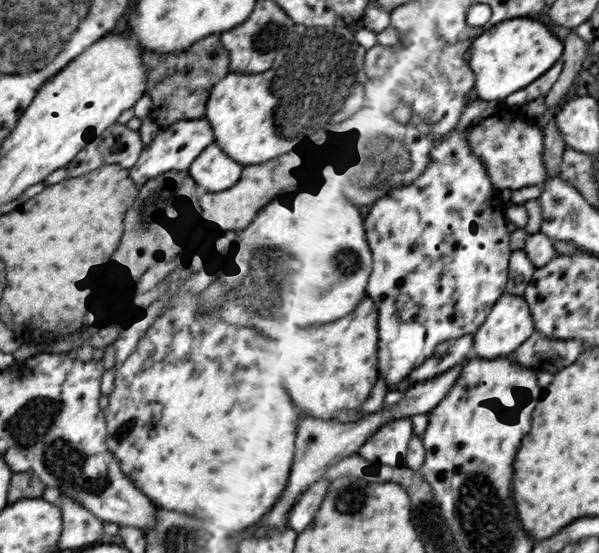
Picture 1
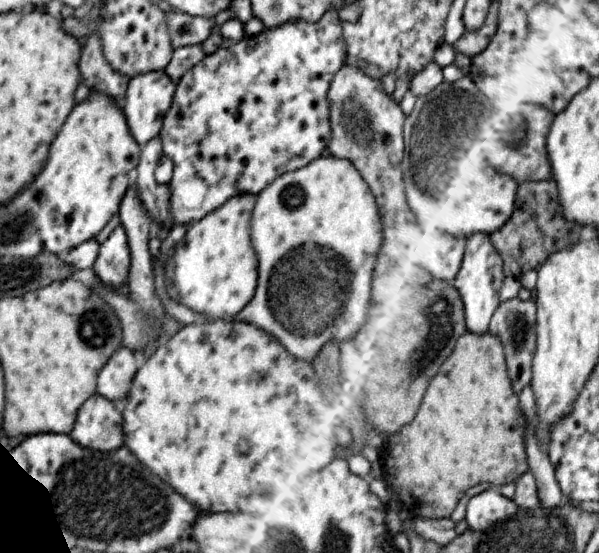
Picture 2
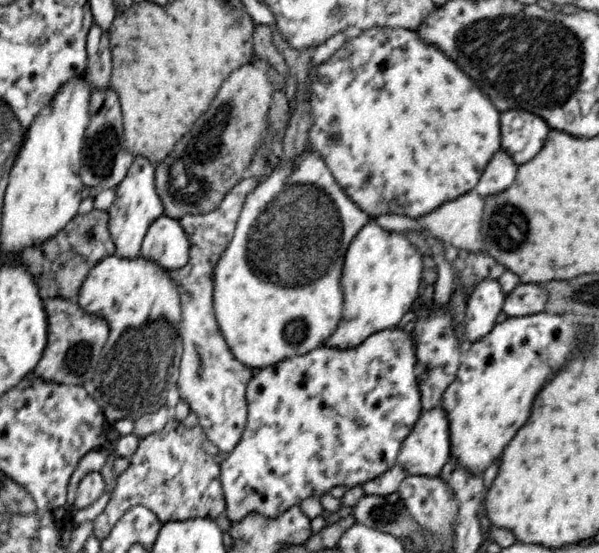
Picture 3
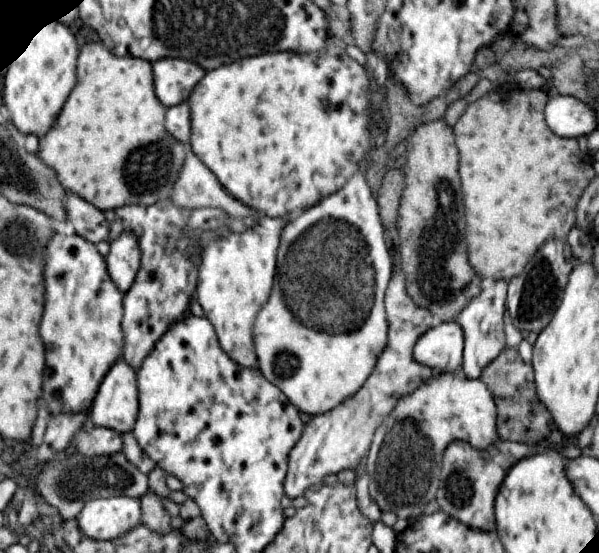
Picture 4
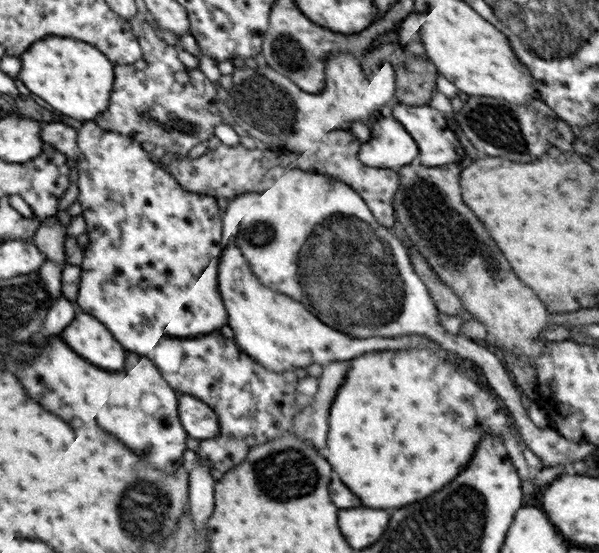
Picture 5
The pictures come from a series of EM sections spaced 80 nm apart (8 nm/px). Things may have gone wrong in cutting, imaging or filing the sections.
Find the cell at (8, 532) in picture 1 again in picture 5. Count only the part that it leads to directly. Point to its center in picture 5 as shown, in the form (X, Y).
(588, 512)

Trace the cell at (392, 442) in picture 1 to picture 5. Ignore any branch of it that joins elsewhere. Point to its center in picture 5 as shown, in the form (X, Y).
(201, 422)

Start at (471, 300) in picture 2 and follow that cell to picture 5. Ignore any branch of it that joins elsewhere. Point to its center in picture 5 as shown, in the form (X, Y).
(438, 145)

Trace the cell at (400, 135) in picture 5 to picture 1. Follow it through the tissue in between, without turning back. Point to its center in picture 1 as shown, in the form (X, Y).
(213, 173)

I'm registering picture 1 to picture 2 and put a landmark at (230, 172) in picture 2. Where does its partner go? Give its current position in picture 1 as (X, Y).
(400, 297)

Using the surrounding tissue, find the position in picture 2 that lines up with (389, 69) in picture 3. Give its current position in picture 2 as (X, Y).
(242, 471)

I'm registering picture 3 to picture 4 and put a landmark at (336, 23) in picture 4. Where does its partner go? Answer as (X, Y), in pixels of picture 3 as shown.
(406, 8)

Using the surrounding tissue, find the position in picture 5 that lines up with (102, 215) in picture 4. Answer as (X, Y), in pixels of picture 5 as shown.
(218, 470)

